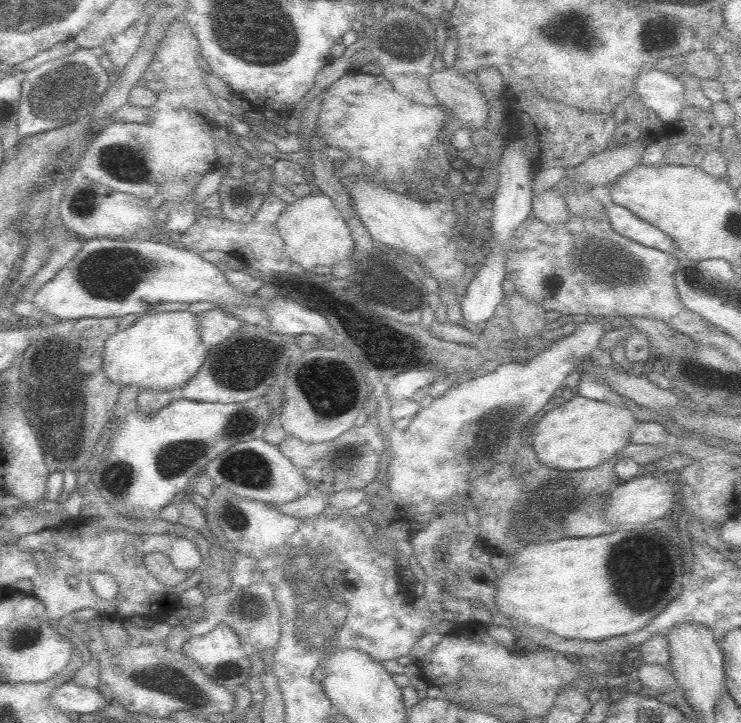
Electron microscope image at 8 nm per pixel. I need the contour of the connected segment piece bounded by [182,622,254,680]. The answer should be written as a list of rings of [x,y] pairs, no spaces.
[[[222,622],[204,636],[188,638],[188,642],[182,646],[182,652],[188,658],[192,658],[214,680],[218,680],[218,676],[226,668],[234,666],[242,668],[242,676],[248,680],[254,670],[250,664],[250,654],[246,654],[242,646],[242,640],[230,628],[230,624]]]

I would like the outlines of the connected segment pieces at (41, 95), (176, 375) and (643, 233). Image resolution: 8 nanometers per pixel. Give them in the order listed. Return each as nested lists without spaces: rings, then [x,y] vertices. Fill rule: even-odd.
[[[100,46],[92,50],[80,48],[64,58],[46,62],[22,76],[22,98],[18,112],[20,138],[56,130],[94,112],[94,108],[102,102],[106,90],[110,88],[108,70],[100,66],[100,56],[104,56],[104,50]]]
[[[190,310],[182,312],[152,312],[138,318],[130,328],[118,330],[108,338],[104,346],[104,372],[118,386],[138,386],[140,396],[136,400],[136,412],[148,416],[158,410],[170,406],[176,398],[180,398],[178,388],[188,384],[192,376],[198,374],[204,360],[208,356],[208,348],[200,340],[200,324],[196,314]]]
[[[614,204],[608,210],[608,218],[610,218],[612,230],[616,234],[626,236],[628,240],[634,240],[638,244],[662,250],[662,252],[672,252],[676,258],[680,258],[680,250],[674,248],[674,240],[668,240],[666,234],[662,234],[658,228],[654,228],[648,222],[634,216],[628,208],[622,208],[622,206]]]

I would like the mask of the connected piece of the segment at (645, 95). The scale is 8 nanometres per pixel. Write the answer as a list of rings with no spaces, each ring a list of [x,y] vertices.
[[[642,72],[636,80],[636,94],[646,108],[654,110],[668,128],[668,122],[674,122],[684,106],[684,84],[668,72]]]

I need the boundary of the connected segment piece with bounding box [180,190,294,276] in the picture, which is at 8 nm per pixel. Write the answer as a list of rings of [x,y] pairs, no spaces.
[[[266,190],[264,194],[264,204],[260,206],[260,212],[256,214],[252,224],[232,224],[226,222],[222,216],[210,216],[202,214],[184,234],[184,242],[180,246],[194,250],[196,254],[204,254],[208,250],[220,250],[230,256],[236,256],[244,266],[252,272],[258,272],[262,276],[274,276],[280,272],[288,272],[290,266],[294,264],[292,258],[284,250],[284,238],[280,236],[280,230],[276,226],[278,218],[286,210],[288,202],[282,202],[280,198],[274,196],[272,190]]]

